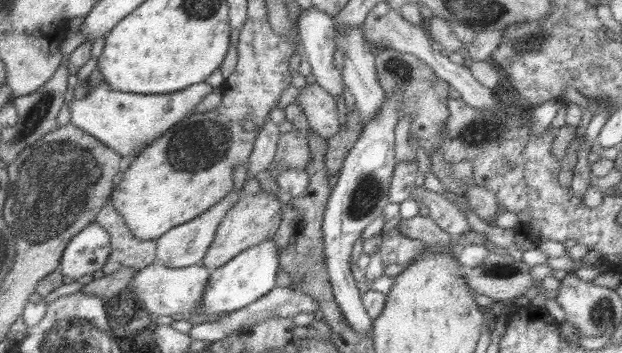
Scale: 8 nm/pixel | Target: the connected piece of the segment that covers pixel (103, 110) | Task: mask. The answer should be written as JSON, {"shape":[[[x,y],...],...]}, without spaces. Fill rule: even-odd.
{"shape":[[[104,80],[98,87],[90,89],[86,97],[70,104],[72,122],[127,158],[141,145],[153,144],[189,115],[195,114],[197,107],[215,89],[211,84],[201,82],[173,94],[137,94],[115,90],[113,85]]]}

